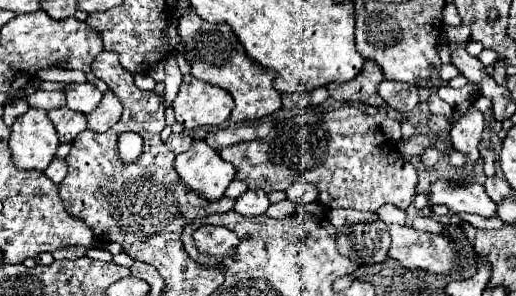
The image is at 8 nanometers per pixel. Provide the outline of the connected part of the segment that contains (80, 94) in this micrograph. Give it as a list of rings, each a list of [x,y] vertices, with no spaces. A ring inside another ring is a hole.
[[[91,82],[67,84],[67,88],[63,92],[67,96],[67,108],[83,112],[83,114],[93,112],[103,98],[103,94]]]

